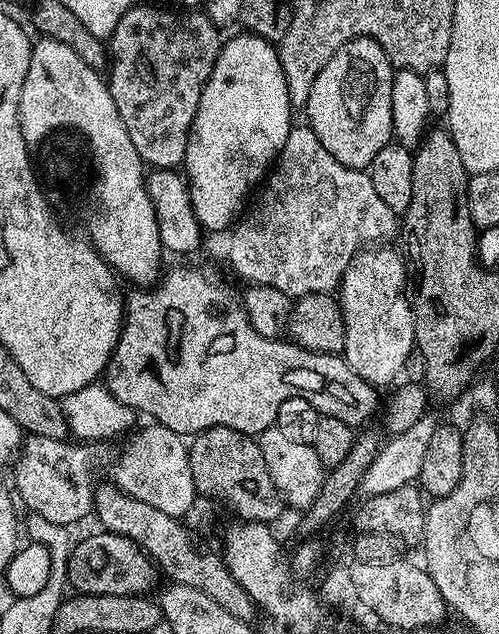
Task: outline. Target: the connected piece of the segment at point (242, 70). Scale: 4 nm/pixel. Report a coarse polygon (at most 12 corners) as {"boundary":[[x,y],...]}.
{"boundary":[[221,46],[182,164],[227,232],[294,126],[279,50]]}

